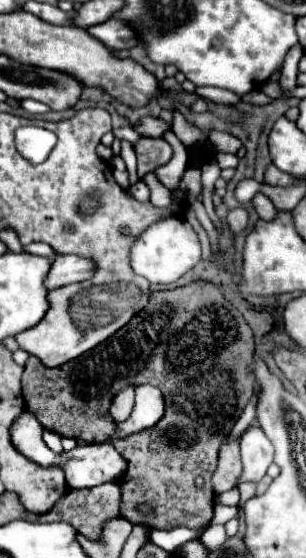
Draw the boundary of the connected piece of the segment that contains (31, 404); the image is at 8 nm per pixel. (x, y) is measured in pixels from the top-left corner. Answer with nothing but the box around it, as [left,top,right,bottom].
[21,281,253,531]

